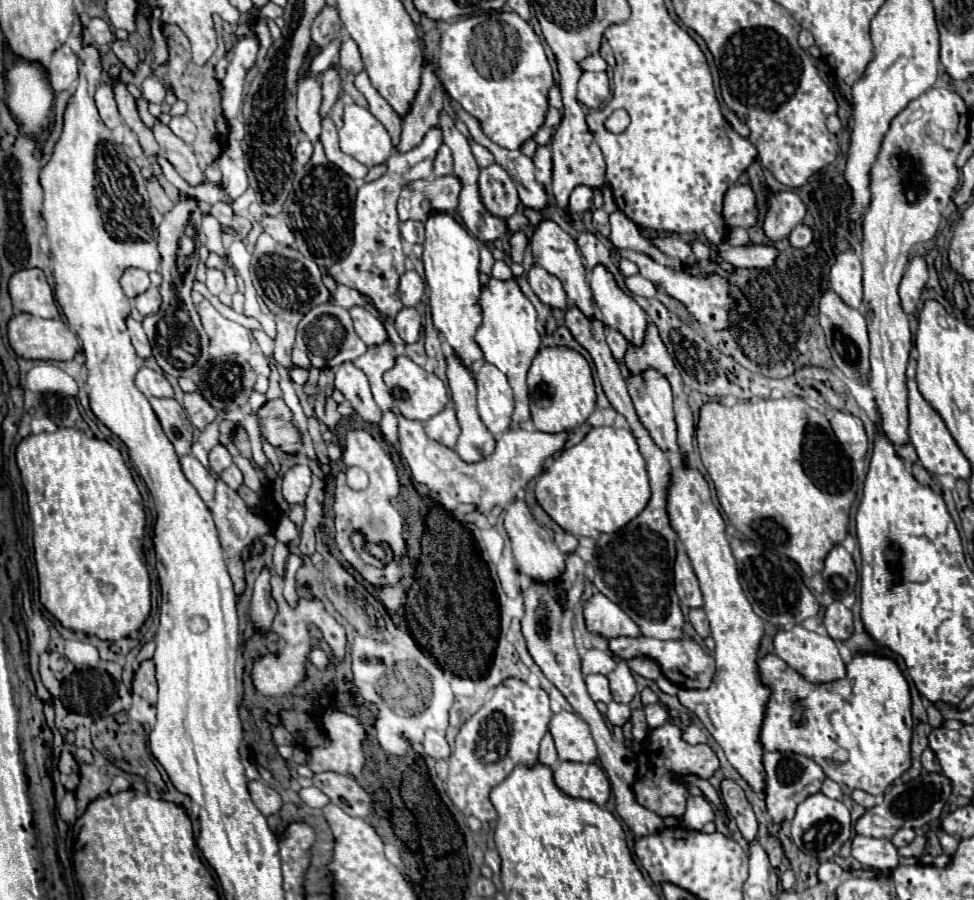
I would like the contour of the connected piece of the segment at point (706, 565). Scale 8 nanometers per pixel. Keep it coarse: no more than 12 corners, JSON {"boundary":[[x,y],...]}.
{"boundary":[[677,467],[671,525],[715,639],[707,689],[679,689],[765,799],[765,631],[697,469]]}

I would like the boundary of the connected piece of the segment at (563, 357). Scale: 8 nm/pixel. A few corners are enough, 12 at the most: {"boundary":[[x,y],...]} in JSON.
{"boundary":[[541,347],[527,373],[537,431],[579,427],[595,409],[591,367]]}

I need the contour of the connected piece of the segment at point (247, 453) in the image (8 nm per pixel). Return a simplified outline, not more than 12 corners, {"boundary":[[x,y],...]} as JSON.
{"boundary":[[235,429],[233,437],[237,449],[243,457],[251,459],[251,447],[247,433]]}

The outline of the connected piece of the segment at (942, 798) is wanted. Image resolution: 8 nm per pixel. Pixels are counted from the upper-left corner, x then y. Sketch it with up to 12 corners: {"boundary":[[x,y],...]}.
{"boundary":[[927,773],[893,785],[855,823],[857,835],[893,837],[941,817],[951,781]]}

